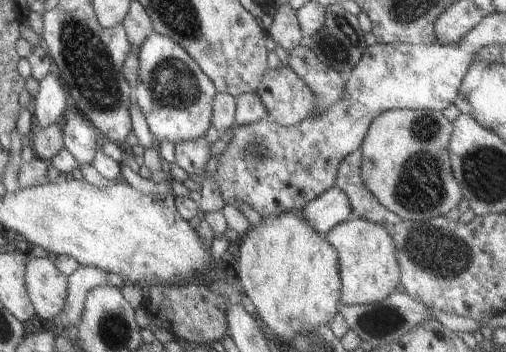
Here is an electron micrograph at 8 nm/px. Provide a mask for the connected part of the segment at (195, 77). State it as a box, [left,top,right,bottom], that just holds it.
[131,33,216,145]

